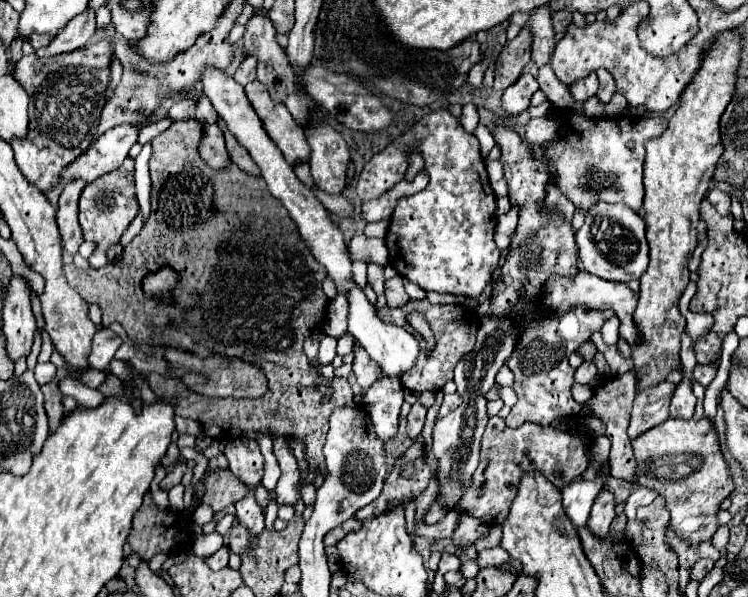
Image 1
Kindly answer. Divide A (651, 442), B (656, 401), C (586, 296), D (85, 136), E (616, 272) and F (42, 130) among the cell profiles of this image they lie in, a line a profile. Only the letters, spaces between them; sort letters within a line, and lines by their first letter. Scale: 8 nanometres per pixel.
A
B
C
D F
E

